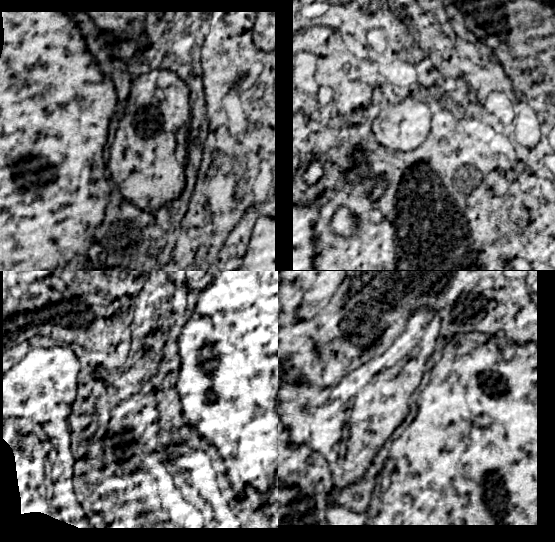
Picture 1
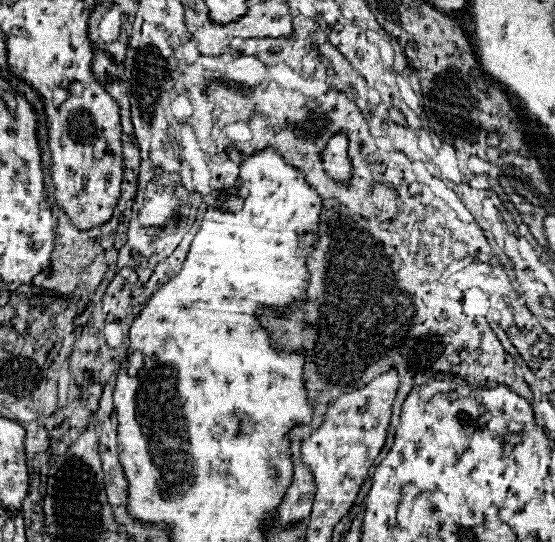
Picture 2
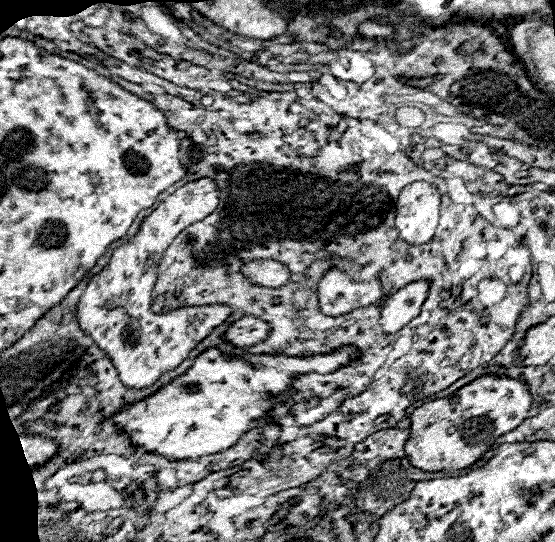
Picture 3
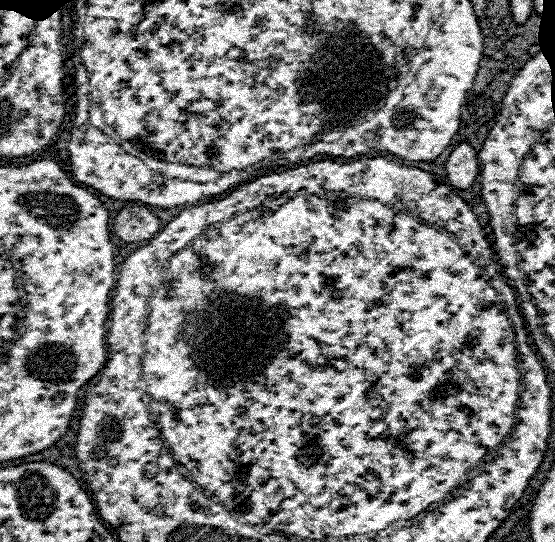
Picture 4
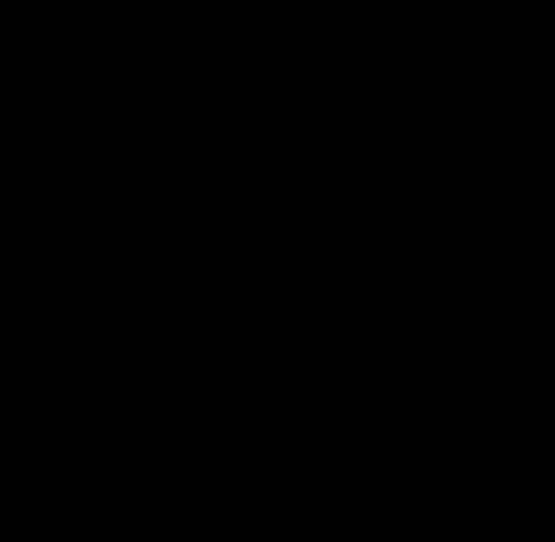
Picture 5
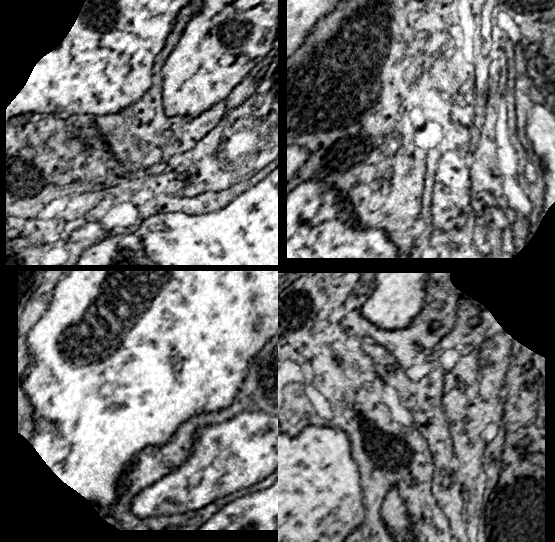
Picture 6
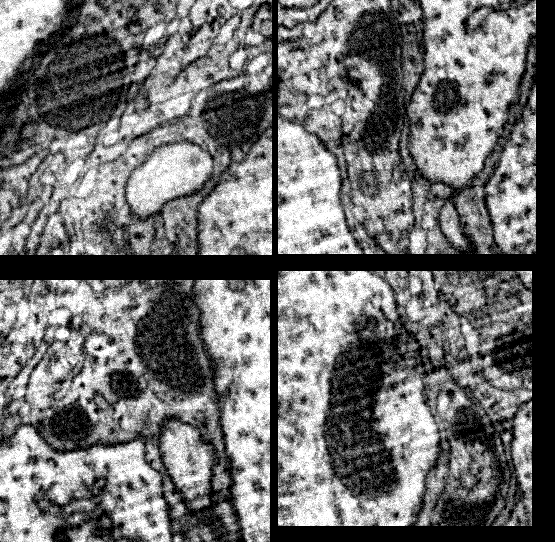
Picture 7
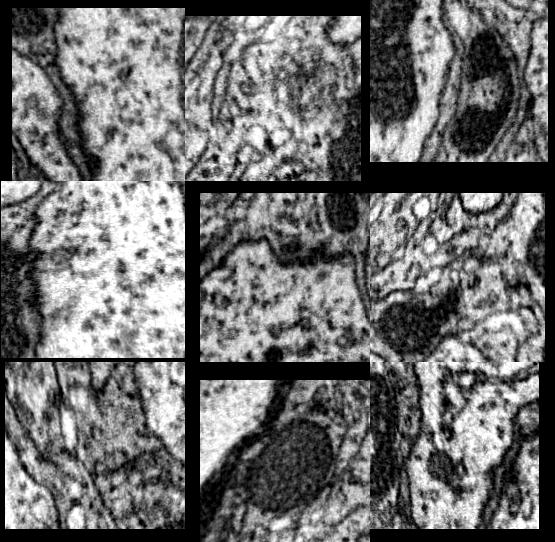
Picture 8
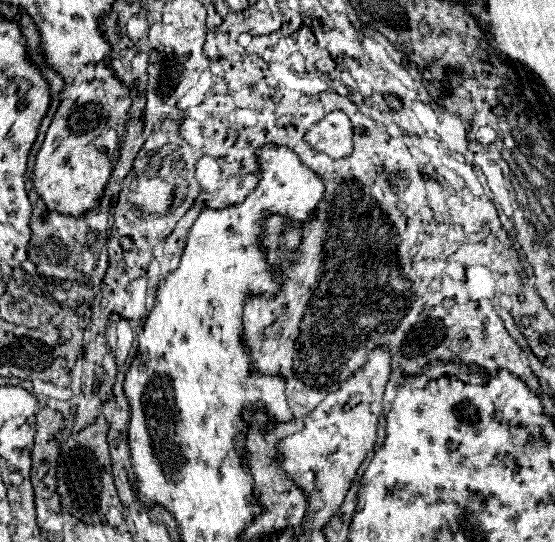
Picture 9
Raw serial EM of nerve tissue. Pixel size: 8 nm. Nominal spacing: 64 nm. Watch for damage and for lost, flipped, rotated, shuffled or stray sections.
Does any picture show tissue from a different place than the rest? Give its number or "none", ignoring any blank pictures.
4

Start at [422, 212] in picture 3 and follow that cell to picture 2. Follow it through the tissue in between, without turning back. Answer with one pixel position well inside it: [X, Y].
[334, 153]

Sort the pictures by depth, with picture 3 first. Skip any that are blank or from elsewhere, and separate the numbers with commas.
3, 1, 9, 2, 6, 8, 7

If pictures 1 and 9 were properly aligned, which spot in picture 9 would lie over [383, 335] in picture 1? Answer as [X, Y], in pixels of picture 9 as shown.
[334, 367]

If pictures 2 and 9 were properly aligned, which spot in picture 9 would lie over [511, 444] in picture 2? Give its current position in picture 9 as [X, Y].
[521, 441]

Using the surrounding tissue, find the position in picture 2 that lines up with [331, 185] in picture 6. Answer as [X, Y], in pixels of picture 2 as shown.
[430, 389]

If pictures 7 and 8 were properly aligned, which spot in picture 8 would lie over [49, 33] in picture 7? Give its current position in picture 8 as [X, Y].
[256, 423]

